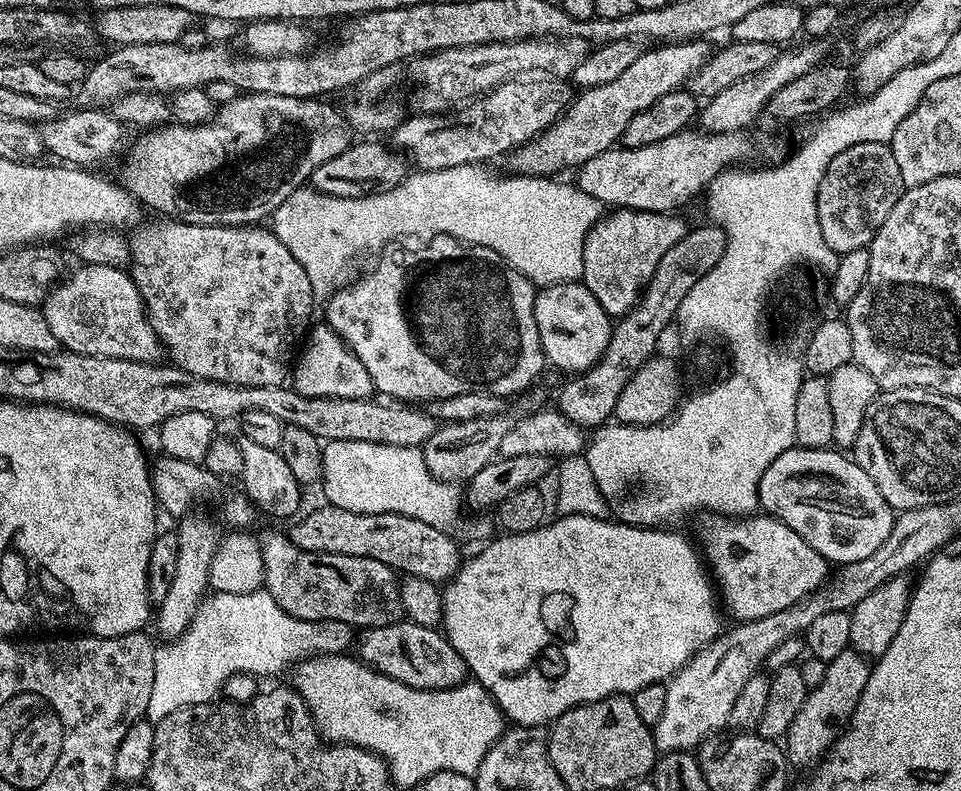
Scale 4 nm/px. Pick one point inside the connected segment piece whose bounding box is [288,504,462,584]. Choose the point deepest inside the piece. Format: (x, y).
(414, 548)

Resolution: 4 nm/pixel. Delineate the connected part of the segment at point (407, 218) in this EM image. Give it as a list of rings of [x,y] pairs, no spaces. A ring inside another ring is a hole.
[[[467,164],[466,166],[450,166],[446,170],[430,170],[429,172],[416,170],[405,176],[403,182],[398,186],[394,186],[385,192],[370,194],[362,198],[342,198],[341,196],[322,194],[311,186],[296,188],[294,194],[290,194],[290,198],[286,198],[286,202],[282,202],[282,206],[278,206],[278,210],[272,212],[270,227],[278,238],[278,242],[282,242],[282,246],[286,246],[286,250],[290,250],[290,254],[294,254],[294,258],[298,258],[298,262],[302,262],[302,270],[306,270],[306,278],[310,278],[312,295],[320,302],[327,301],[328,297],[336,293],[338,288],[343,288],[349,283],[350,275],[348,276],[348,271],[352,268],[352,260],[366,255],[367,252],[373,252],[373,254],[383,252],[386,246],[399,241],[396,240],[399,236],[420,236],[416,238],[454,236],[459,240],[465,240],[468,244],[486,246],[490,250],[497,252],[505,262],[510,266],[514,266],[514,270],[518,270],[536,286],[579,281],[582,277],[582,250],[586,242],[586,234],[600,221],[602,215],[602,206],[598,202],[598,198],[590,198],[590,194],[586,194],[582,189],[576,187],[575,183],[568,182],[568,184],[563,184],[560,178],[507,174],[508,176],[504,176],[499,180],[496,176],[488,176],[486,169],[487,167],[484,164]]]

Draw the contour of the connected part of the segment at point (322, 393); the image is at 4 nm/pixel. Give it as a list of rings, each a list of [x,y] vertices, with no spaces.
[[[327,326],[315,328],[307,333],[295,357],[294,367],[290,372],[291,387],[310,398],[369,399],[374,389],[370,374],[366,372],[366,366],[362,366],[362,362],[345,346],[344,340],[335,330]]]

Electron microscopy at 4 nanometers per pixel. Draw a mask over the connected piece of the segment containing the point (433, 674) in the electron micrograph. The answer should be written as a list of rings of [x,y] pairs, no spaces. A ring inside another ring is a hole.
[[[411,622],[378,626],[367,629],[359,637],[359,646],[359,659],[368,667],[411,688],[453,688],[463,684],[470,676],[462,654],[454,650],[443,631],[434,628]]]

